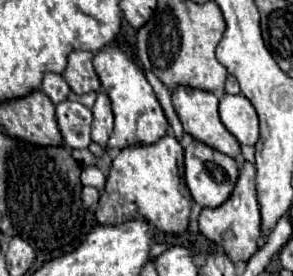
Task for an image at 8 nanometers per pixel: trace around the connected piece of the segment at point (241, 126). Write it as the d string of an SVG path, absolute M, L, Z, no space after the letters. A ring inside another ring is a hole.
M225 94L219 100L219 116L223 126L239 140L239 144L253 146L259 140L257 112L245 96Z

